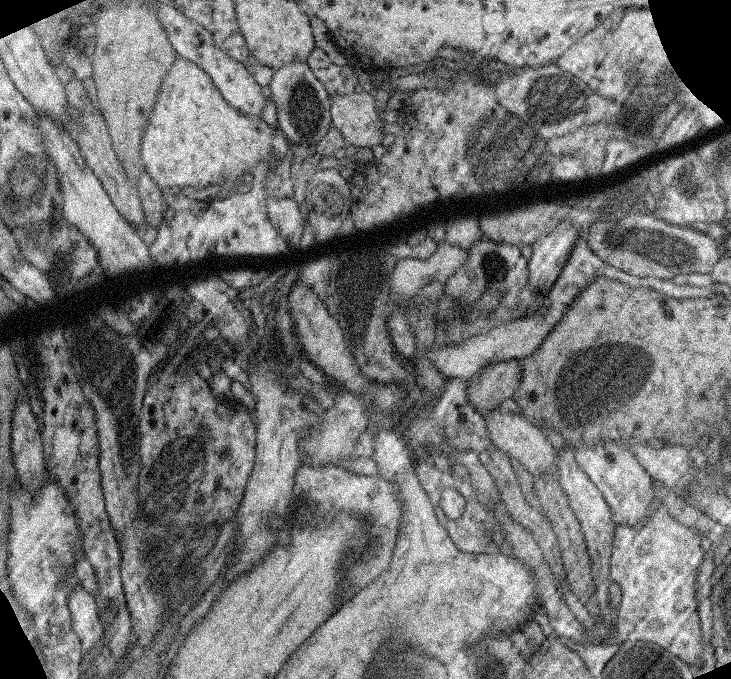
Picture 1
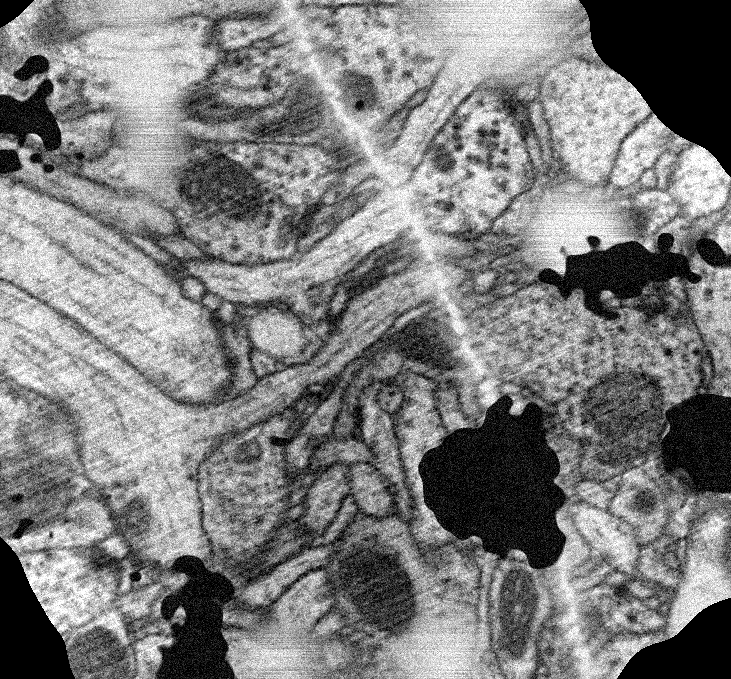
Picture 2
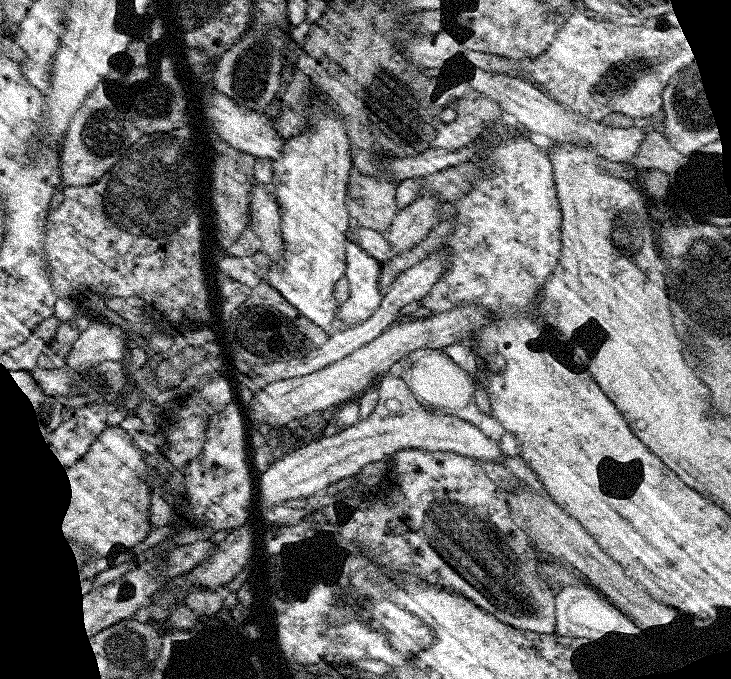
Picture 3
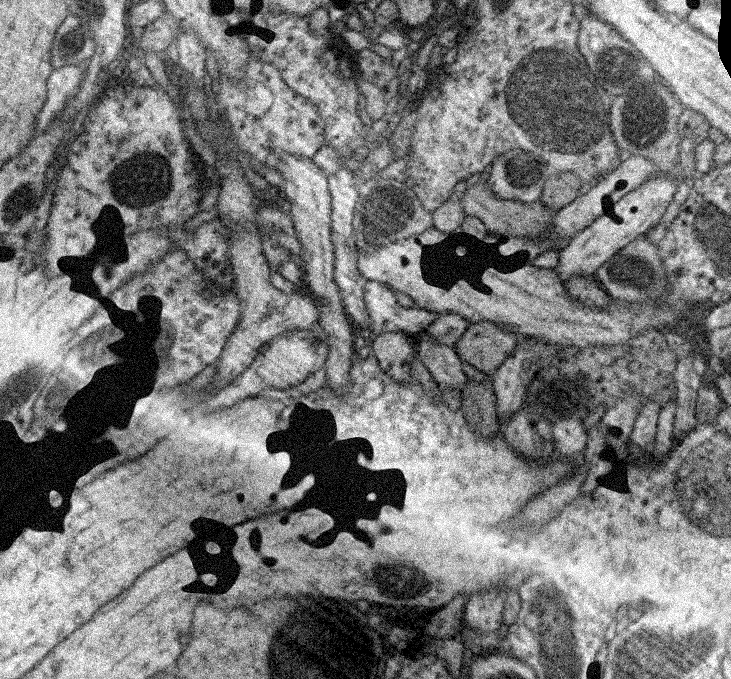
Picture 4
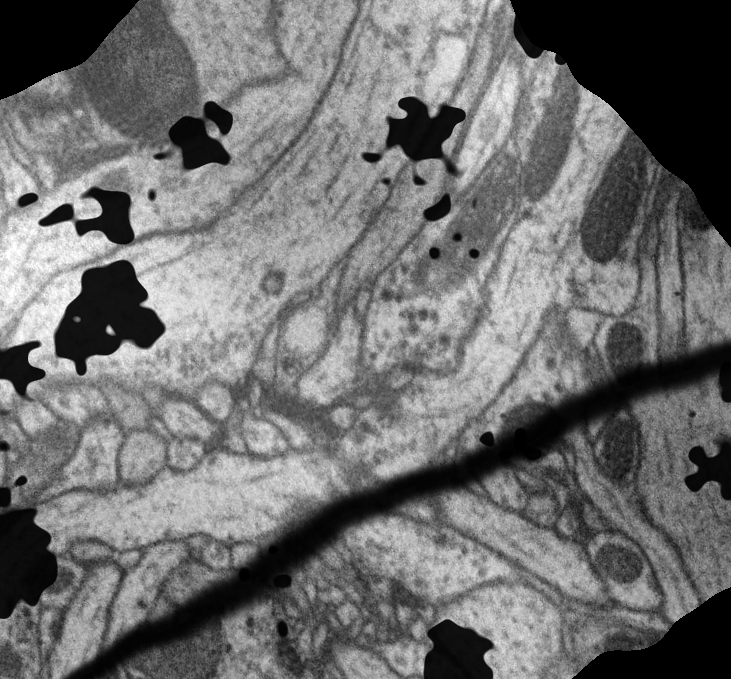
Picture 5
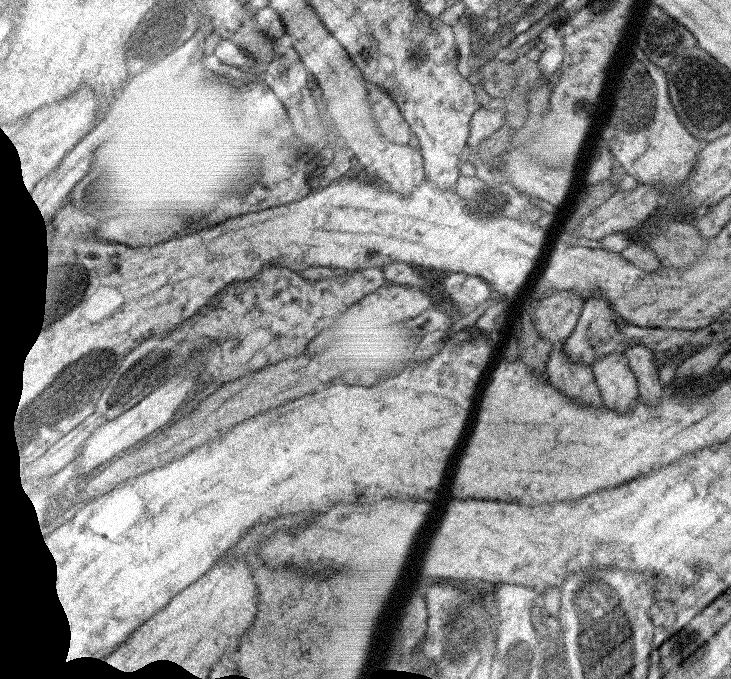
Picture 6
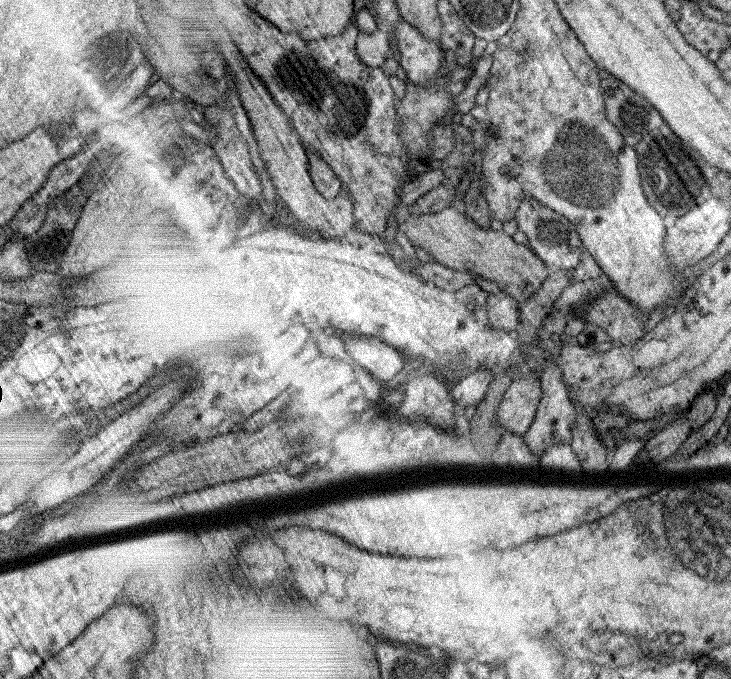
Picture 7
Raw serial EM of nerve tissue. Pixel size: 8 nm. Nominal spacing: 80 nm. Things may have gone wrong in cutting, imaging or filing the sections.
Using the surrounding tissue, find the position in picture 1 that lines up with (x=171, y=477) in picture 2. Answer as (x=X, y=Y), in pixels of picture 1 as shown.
(x=461, y=579)

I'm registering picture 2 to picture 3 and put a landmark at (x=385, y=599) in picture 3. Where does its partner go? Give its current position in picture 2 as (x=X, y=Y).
(x=275, y=111)

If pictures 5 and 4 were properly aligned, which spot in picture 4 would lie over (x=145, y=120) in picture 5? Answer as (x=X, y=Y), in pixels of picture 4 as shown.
(x=340, y=619)

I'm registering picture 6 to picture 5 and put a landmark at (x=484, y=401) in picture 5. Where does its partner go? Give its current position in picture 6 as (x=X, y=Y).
(x=257, y=220)

